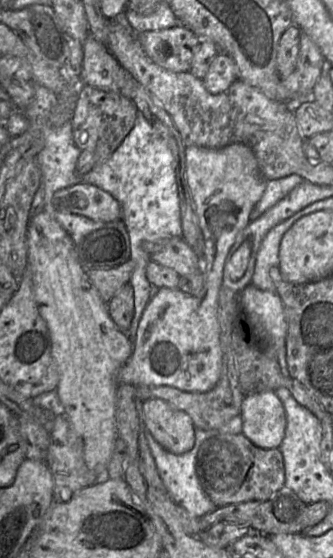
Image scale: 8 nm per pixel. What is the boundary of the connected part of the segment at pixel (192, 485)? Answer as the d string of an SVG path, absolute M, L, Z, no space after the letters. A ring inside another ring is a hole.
M241 416L232 418L229 422L227 422L219 429L204 430L196 428L195 444L193 448L184 454L174 454L163 448L146 428L146 438L148 440L151 453L154 457L157 470L166 489L173 498L174 502L182 506L191 516L202 517L203 515L216 510L217 508L217 506L209 499L209 497L204 492L196 473L196 458L200 446L208 438L217 436L219 434L239 434L242 433L242 429L243 421Z

